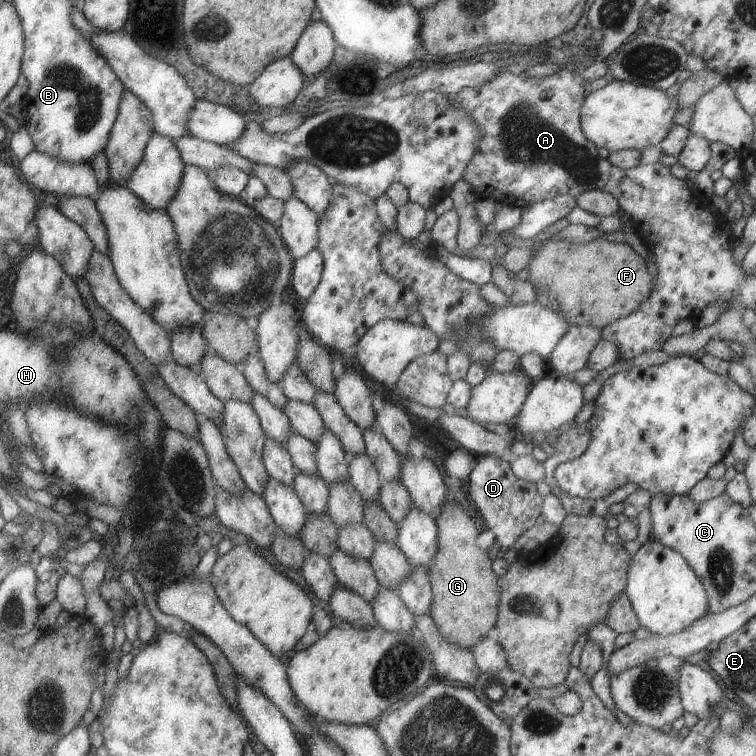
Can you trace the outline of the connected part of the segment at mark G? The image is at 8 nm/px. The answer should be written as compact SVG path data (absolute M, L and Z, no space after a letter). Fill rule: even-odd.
M448 500L434 520L437 526L437 552L427 566L433 600L429 615L443 640L471 650L479 640L493 635L497 622L500 587L487 552L477 546L477 526L457 502Z

